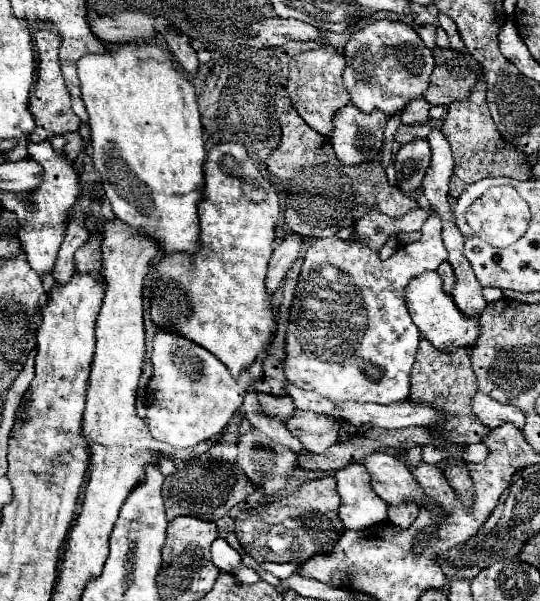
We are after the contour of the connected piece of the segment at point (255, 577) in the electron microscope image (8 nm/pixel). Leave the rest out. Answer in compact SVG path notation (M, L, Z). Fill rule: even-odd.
M240 567L236 573L232 573L234 575L234 579L236 579L236 583L246 583L246 585L250 585L250 583L258 583L260 581L260 575L254 571L254 569L248 569L248 567Z

